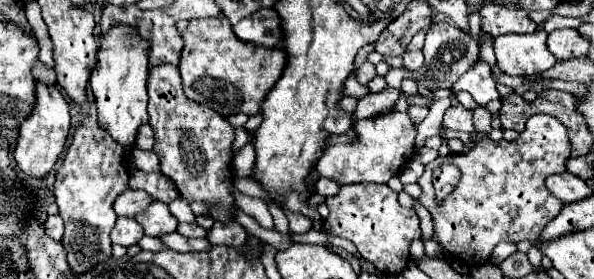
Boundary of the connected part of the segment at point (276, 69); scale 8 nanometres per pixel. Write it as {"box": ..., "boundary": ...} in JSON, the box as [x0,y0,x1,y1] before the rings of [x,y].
{"box":[179,17,287,117],"boundary":[[[223,17],[189,21],[181,37],[185,47],[181,51],[179,71],[183,77],[183,91],[189,99],[209,105],[223,117],[235,113],[261,113],[261,101],[279,81],[287,65],[287,53],[283,49],[267,49],[239,41],[231,23]]]}

